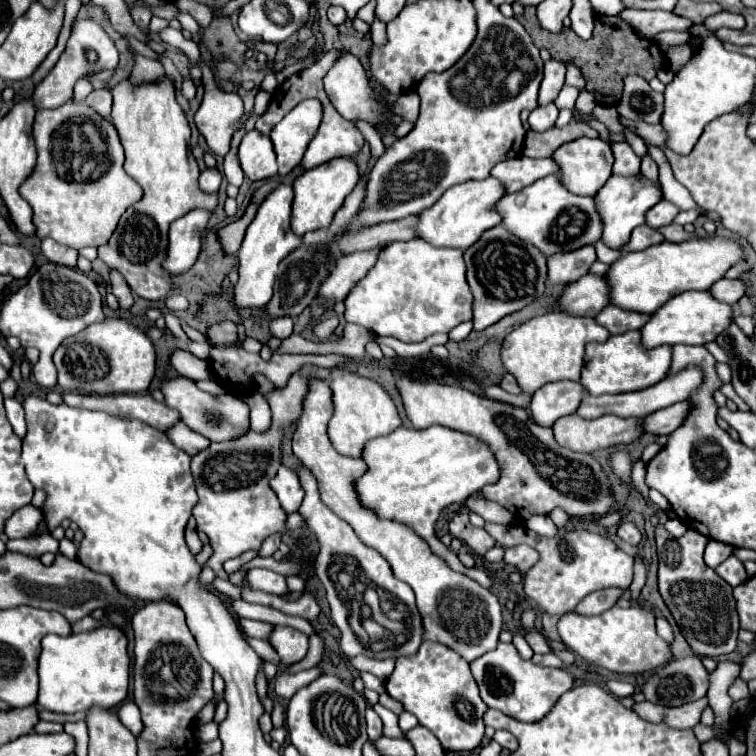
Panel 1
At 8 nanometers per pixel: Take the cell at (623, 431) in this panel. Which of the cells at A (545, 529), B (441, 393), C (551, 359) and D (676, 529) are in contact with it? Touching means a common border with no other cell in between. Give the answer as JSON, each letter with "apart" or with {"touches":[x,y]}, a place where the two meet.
{"A":"apart","B":{"touches":[566,447]},"C":"apart","D":"apart"}

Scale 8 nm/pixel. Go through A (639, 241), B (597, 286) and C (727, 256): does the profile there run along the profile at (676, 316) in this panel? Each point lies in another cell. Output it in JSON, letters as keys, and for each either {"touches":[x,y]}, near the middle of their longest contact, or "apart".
{"A":"apart","B":"apart","C":{"touches":[677,295]}}

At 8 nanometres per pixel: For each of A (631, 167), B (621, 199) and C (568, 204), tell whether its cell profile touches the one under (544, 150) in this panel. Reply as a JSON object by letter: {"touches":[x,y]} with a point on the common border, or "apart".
{"A":"apart","B":"apart","C":"apart"}

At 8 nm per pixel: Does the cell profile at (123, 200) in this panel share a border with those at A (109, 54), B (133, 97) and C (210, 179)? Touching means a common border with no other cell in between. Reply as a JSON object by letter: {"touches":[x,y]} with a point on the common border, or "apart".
{"A":{"touches":[53,107]},"B":{"touches":[128,175]},"C":"apart"}

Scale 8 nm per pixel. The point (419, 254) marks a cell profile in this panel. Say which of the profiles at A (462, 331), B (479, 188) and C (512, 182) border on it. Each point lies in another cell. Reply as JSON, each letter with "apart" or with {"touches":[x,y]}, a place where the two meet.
{"A":{"touches":[458,324]},"B":{"touches":[438,247]},"C":"apart"}

